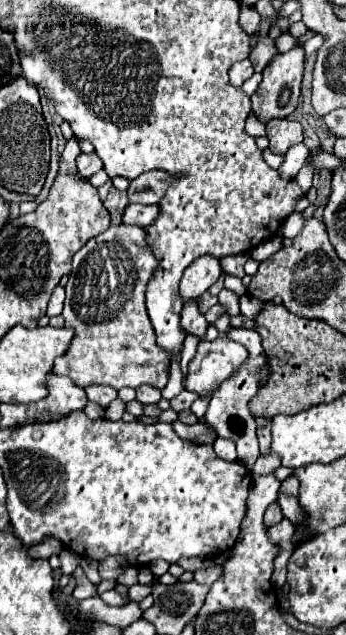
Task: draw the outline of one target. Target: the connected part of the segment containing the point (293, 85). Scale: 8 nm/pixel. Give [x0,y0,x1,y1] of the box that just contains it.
[251,47,303,123]

